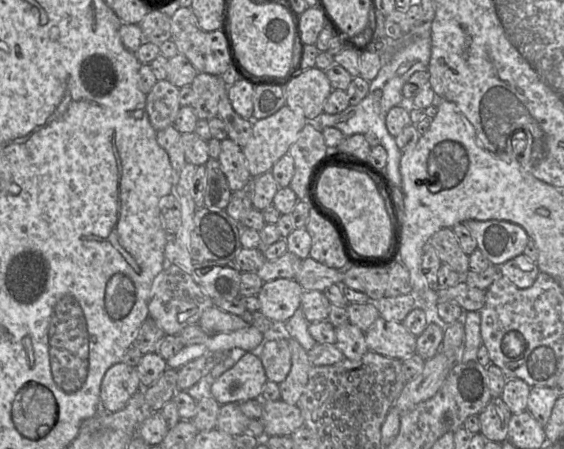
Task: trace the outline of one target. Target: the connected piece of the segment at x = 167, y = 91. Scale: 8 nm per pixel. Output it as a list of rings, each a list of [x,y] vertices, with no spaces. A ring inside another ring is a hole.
[[[166,79],[157,80],[146,94],[146,112],[152,128],[156,131],[172,126],[180,107],[179,88]]]

